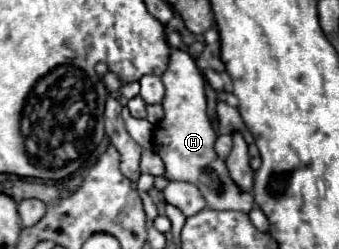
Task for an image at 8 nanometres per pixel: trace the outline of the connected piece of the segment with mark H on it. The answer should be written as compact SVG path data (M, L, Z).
M176 50L170 55L168 69L162 75L162 83L166 87L166 95L162 101L164 119L160 121L154 141L158 145L158 155L166 165L166 179L188 181L196 185L206 199L210 209L228 209L250 213L254 207L254 197L248 191L238 189L234 179L228 173L224 159L220 159L214 151L216 133L206 115L206 95L204 95L204 77L186 51Z

